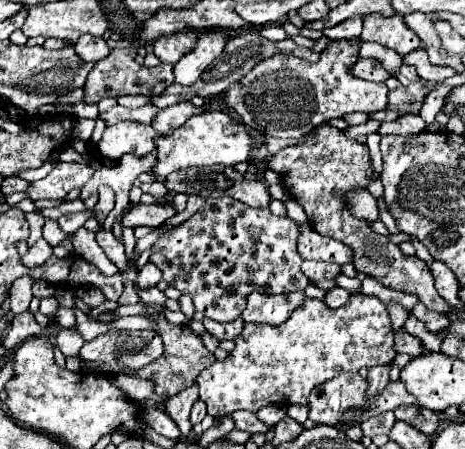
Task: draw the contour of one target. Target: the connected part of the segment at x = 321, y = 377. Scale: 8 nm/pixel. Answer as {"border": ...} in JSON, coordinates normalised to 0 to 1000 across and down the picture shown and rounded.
{"border":[[[759,653],[746,679],[729,688],[708,688],[690,666],[656,666],[626,706],[604,724],[561,724],[527,719],[514,751],[501,755],[505,777],[480,804],[462,804],[454,817],[437,822],[424,840],[428,884],[445,898],[445,920],[454,929],[480,929],[501,915],[527,911],[553,920],[570,902],[660,902],[665,875],[677,857],[725,840],[738,826],[772,826],[776,817],[832,813],[849,800],[845,777],[845,728],[828,679],[811,661],[781,653]]]}

